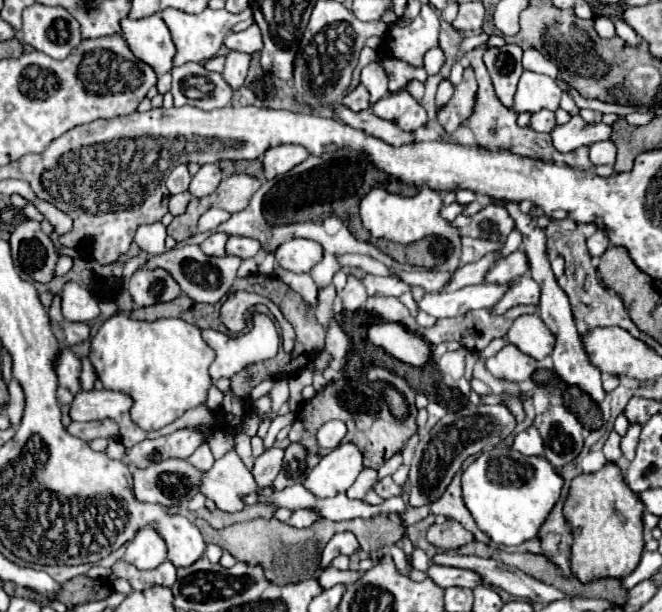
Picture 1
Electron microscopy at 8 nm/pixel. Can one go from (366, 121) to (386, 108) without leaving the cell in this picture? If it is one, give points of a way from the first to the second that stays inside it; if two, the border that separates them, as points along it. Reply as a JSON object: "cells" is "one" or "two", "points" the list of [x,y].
{"cells":"two","points":[[371,110],[376,116],[378,116],[378,118],[383,118],[384,120],[391,121],[391,123],[396,123],[403,131],[415,132]]}

